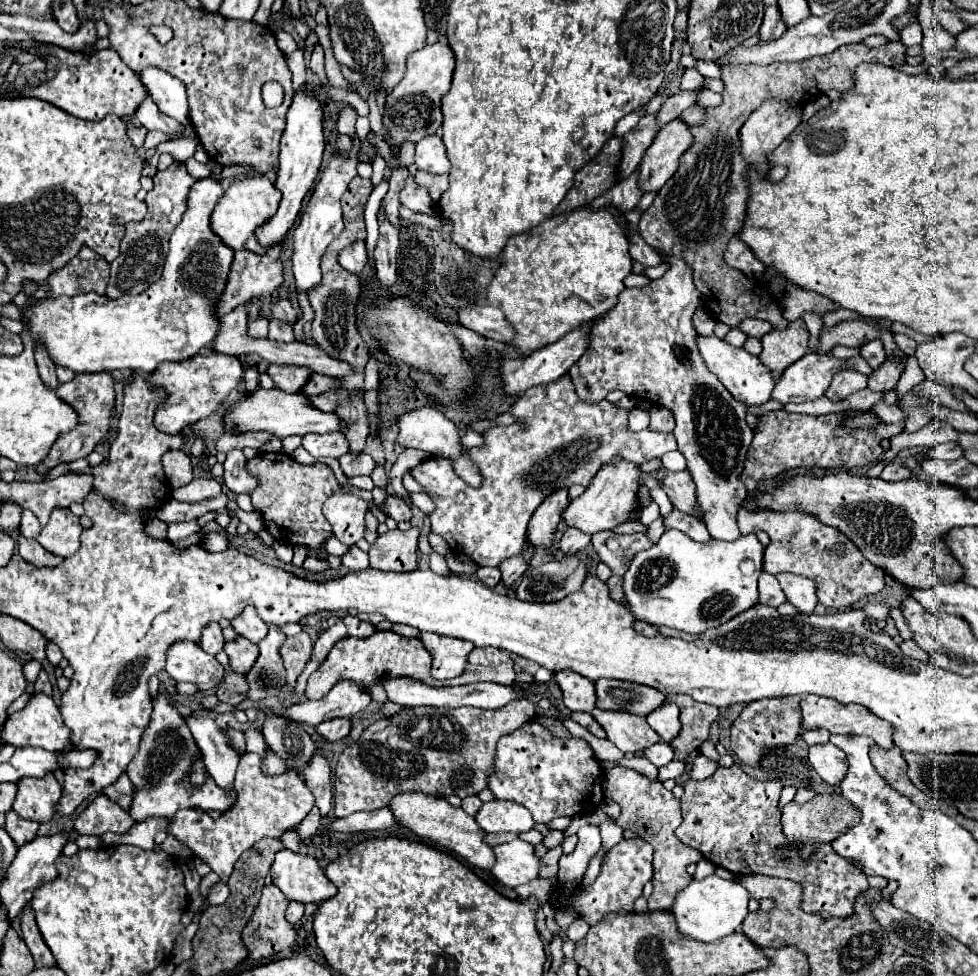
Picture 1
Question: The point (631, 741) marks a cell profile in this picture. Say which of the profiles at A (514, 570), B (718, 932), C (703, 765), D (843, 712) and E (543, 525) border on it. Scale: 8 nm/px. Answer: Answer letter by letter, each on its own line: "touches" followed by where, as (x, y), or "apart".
A: apart
B: apart
C: apart
D: apart
E: apart

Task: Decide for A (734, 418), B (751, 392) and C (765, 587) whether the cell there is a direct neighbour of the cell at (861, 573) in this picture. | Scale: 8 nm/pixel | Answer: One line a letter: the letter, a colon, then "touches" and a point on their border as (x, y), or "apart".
A: touches (738, 521)
B: apart
C: touches (769, 572)

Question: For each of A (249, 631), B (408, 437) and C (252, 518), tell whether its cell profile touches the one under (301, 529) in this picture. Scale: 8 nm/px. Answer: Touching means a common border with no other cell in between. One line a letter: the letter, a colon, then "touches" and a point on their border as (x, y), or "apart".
A: apart
B: apart
C: touches (262, 518)

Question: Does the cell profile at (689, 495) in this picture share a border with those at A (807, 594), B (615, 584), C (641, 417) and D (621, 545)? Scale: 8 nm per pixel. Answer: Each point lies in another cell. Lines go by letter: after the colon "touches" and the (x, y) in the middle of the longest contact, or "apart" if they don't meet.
A: apart
B: apart
C: apart
D: apart

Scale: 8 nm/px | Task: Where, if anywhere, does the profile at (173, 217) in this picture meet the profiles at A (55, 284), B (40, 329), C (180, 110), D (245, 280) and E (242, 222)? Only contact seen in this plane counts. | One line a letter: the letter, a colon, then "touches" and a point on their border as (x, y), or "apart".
A: touches (108, 279)
B: touches (164, 259)
C: apart
D: apart
E: apart

